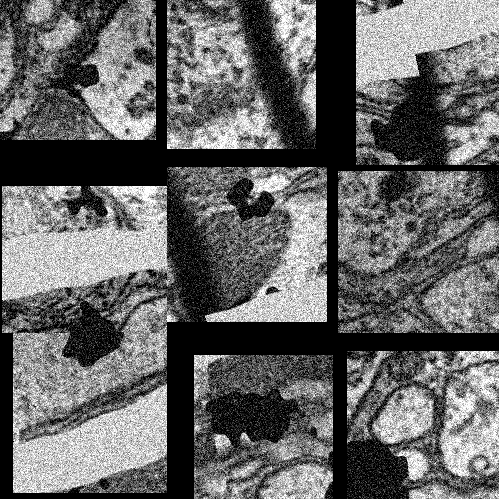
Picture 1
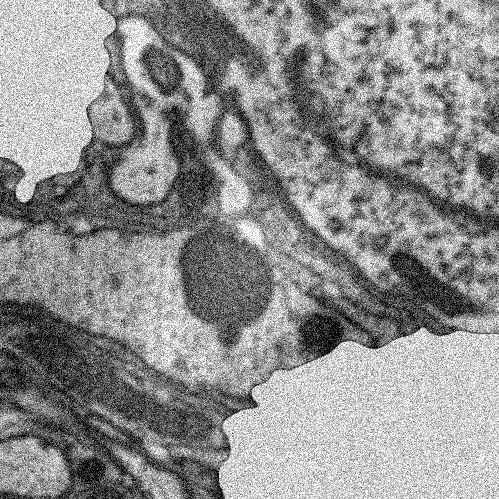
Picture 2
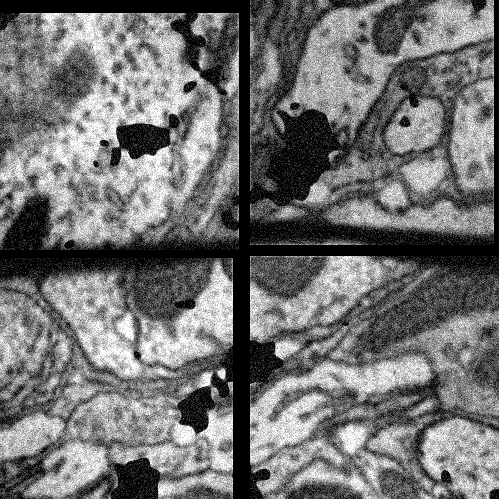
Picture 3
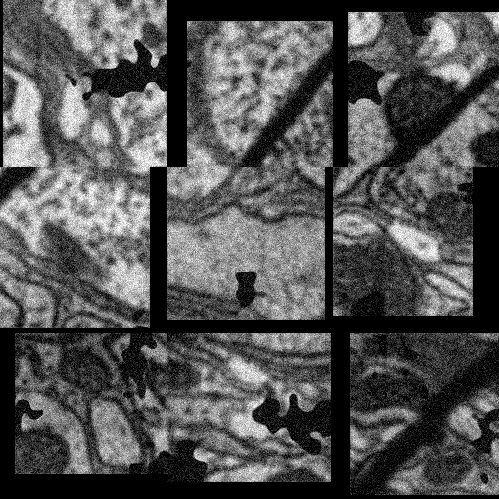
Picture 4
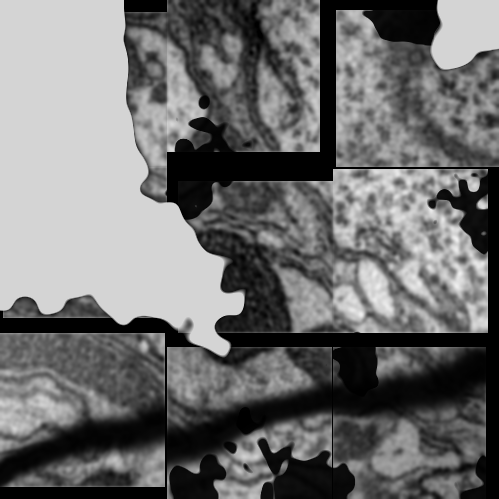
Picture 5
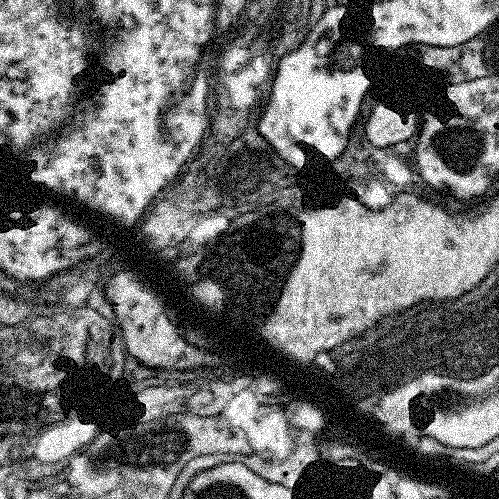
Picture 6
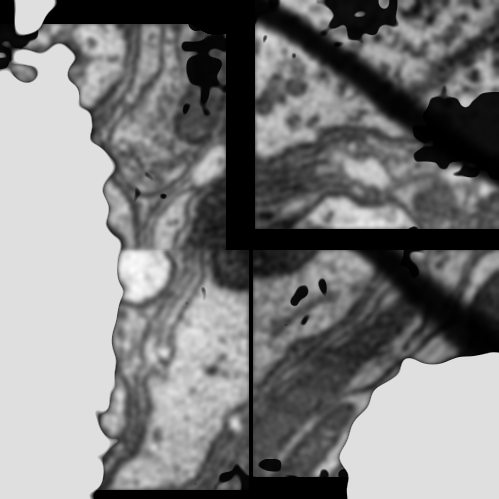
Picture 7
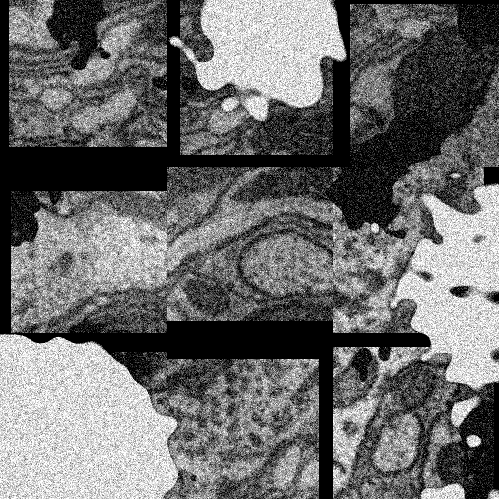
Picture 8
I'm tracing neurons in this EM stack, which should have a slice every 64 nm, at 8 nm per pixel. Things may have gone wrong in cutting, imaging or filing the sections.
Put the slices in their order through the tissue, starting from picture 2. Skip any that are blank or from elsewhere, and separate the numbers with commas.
2, 4, 7, 8, 6, 5, 1, 3

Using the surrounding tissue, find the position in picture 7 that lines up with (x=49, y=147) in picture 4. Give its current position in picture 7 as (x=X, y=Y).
(x=393, y=210)

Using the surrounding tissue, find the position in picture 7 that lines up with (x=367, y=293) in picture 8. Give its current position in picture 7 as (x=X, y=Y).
(x=426, y=12)

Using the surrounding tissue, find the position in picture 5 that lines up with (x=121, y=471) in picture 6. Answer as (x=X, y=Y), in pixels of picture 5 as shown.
(x=378, y=453)

